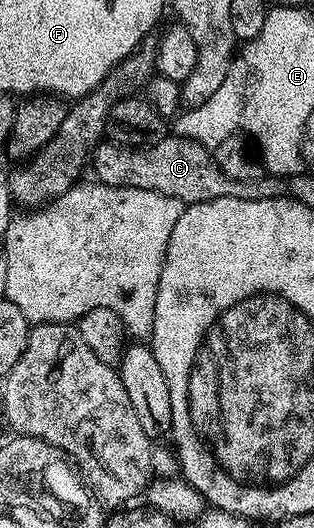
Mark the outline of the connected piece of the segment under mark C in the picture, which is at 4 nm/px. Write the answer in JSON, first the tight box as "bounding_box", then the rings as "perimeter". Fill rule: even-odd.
{"bounding_box":[91,134,286,205],"perimeter":[[[170,134],[163,141],[150,147],[127,147],[112,141],[102,141],[93,150],[91,167],[96,182],[112,187],[134,187],[151,189],[167,197],[175,197],[186,205],[215,201],[215,197],[230,195],[240,199],[280,199],[286,194],[284,178],[266,174],[255,181],[235,181],[227,177],[214,163],[213,156],[193,139]]]}

